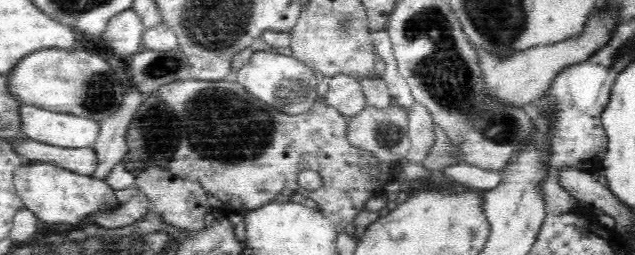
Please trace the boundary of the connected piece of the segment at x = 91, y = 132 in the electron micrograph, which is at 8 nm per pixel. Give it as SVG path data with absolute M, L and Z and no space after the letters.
M23 104L19 109L22 136L47 145L64 148L93 147L100 133L100 123L71 113L54 112L35 105Z

